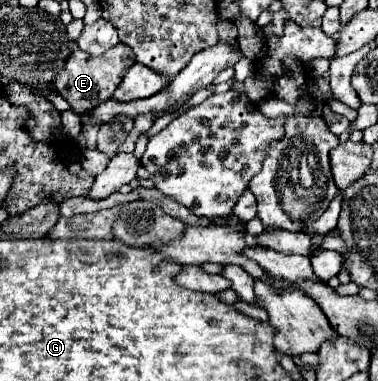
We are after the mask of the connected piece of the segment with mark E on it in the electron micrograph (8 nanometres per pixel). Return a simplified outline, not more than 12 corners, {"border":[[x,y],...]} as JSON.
{"border":[[68,42],[70,56],[52,86],[84,116],[136,62],[118,44],[100,56]]}

